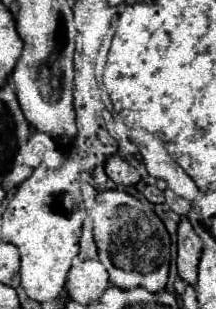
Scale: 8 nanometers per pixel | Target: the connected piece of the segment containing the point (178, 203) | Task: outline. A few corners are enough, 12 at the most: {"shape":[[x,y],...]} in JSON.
{"shape":[[165,189],[167,205],[177,215],[187,215],[189,199]]}

